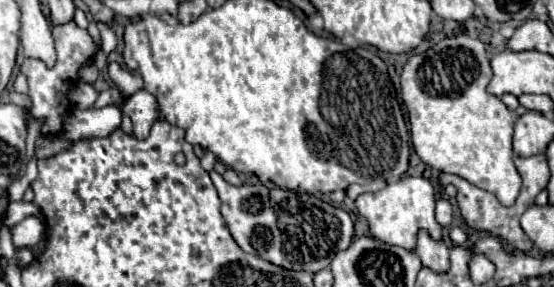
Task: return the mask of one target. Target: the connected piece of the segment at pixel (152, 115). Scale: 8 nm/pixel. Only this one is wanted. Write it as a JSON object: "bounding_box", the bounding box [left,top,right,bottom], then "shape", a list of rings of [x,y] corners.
{"bounding_box":[122,89,160,139],"shape":[[[144,89],[136,91],[124,101],[122,113],[132,119],[136,139],[146,139],[150,133],[150,127],[160,119],[156,97]]]}

